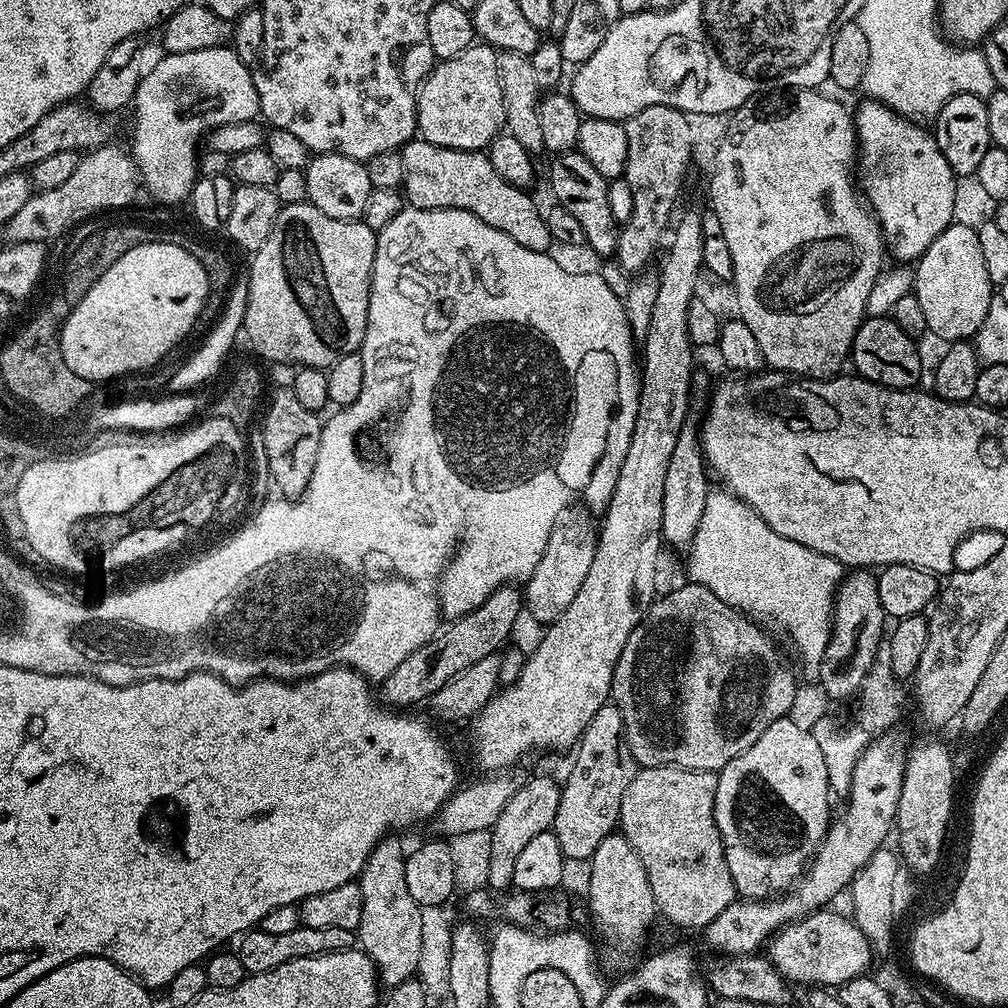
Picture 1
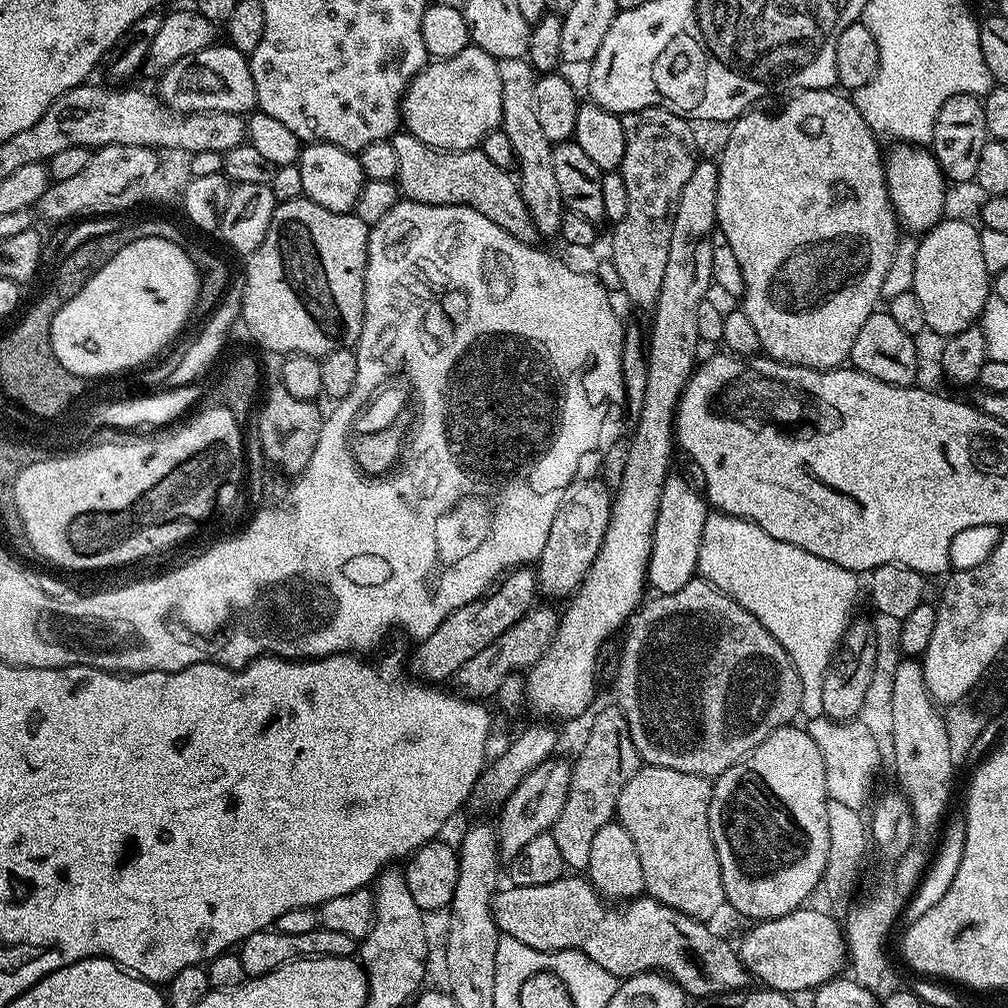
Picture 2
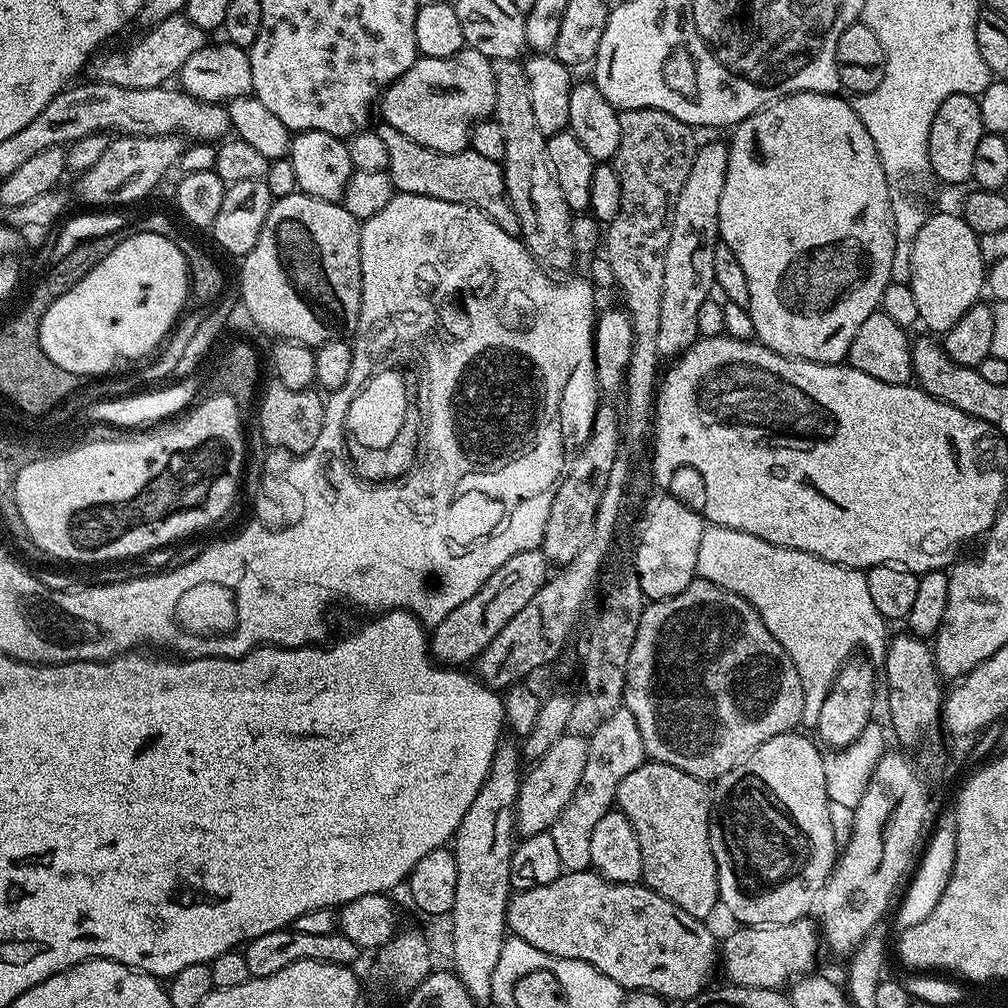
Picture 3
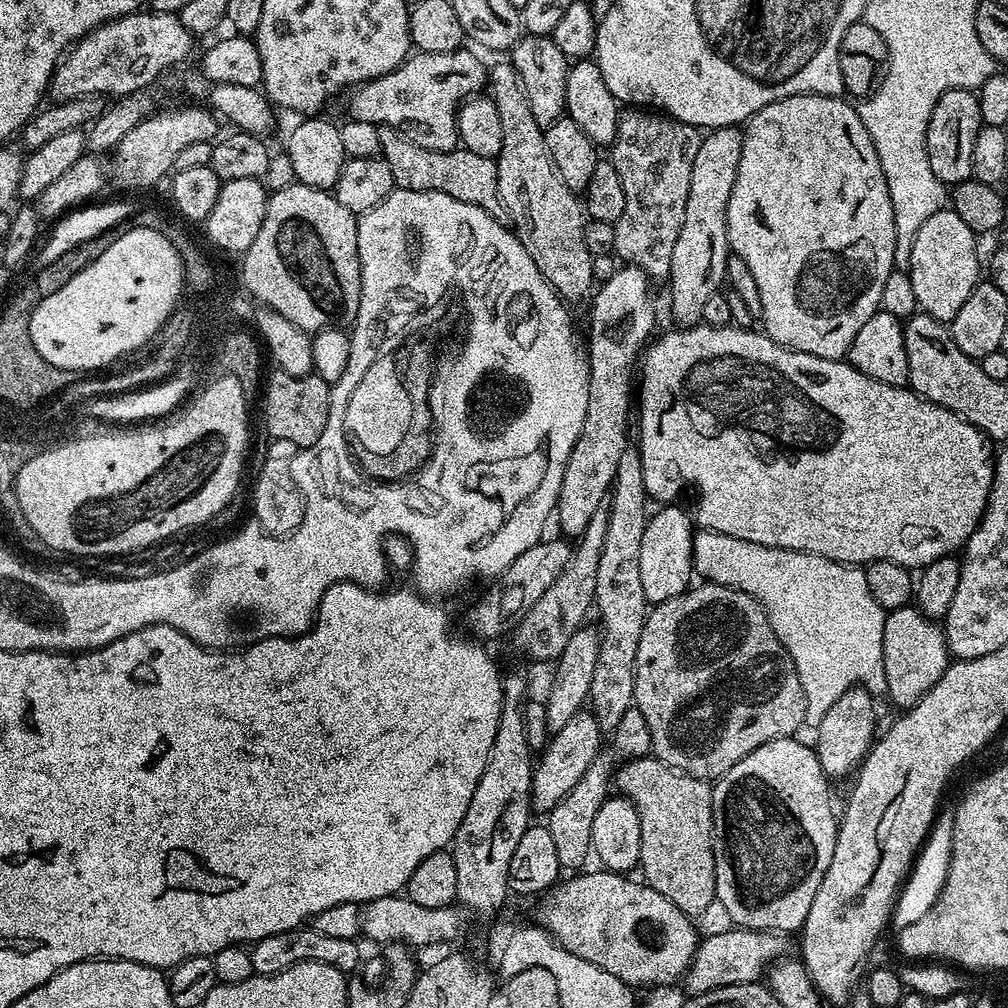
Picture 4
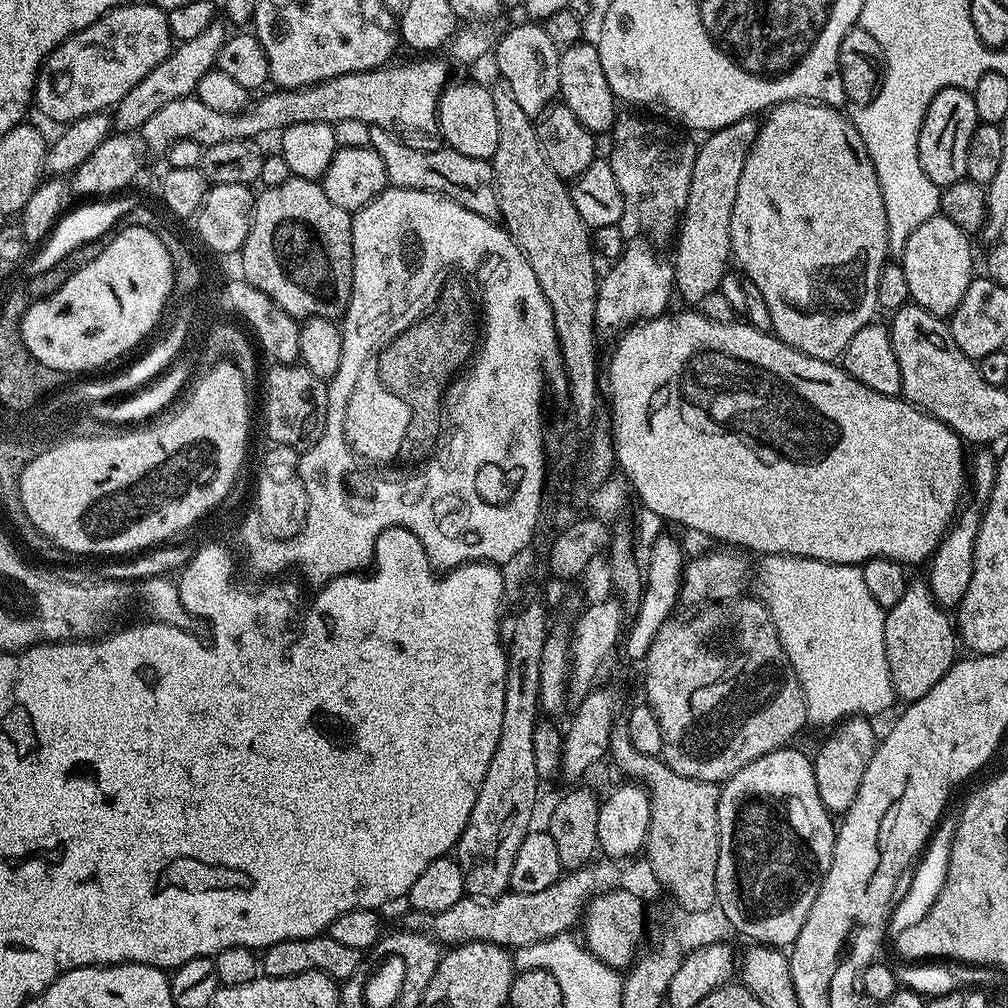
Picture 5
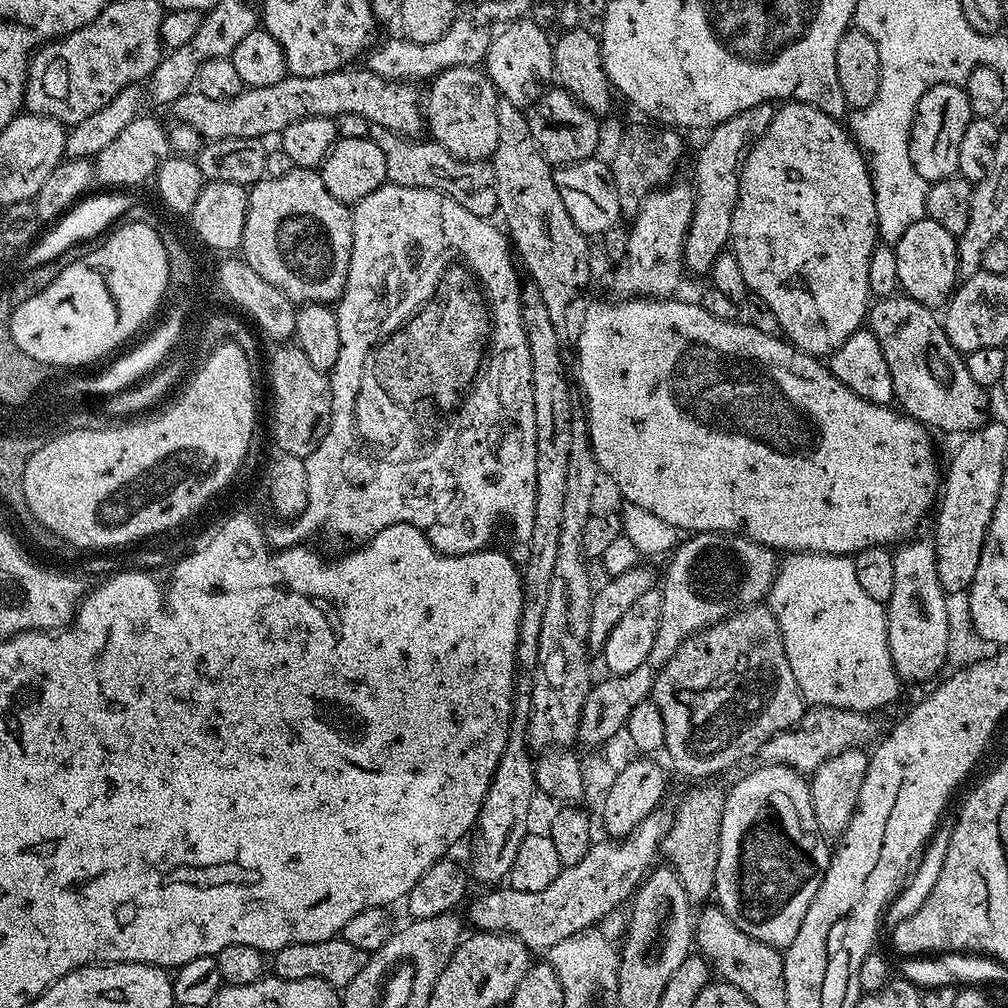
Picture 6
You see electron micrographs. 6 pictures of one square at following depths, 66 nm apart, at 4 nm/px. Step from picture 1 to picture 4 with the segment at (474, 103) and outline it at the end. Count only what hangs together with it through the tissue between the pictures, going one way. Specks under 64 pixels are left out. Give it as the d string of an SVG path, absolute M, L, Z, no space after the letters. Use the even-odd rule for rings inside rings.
M413 51L407 60L390 70L390 74L382 74L359 85L347 97L347 115L377 126L390 126L426 150L453 151L460 138L456 113L465 100L475 97L486 84L486 64L484 68L475 51L464 51L446 54Z

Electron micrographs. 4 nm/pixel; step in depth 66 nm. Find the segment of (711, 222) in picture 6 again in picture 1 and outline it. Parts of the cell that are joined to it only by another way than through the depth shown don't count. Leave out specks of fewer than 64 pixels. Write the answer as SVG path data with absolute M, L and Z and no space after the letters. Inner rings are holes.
M688 212L675 221L670 232L670 243L663 253L664 265L658 268L658 299L654 301L654 314L650 314L650 334L642 346L642 371L640 372L640 401L634 422L634 434L626 450L626 458L618 470L614 490L607 508L602 513L604 525L599 525L594 550L594 563L591 564L578 595L570 601L570 606L554 623L543 629L544 637L536 644L532 653L527 653L521 663L518 678L505 684L492 696L474 719L472 727L472 756L476 764L488 774L513 767L527 752L535 748L568 748L580 739L580 735L590 726L590 718L598 714L602 705L609 703L612 694L614 666L626 646L626 638L638 626L641 616L647 612L653 600L657 599L656 567L660 564L662 549L662 494L666 490L666 462L678 442L678 434L689 417L688 399L694 395L692 379L692 352L694 345L688 338L686 314L690 302L697 299L696 283L702 277L704 259L704 222L701 213Z

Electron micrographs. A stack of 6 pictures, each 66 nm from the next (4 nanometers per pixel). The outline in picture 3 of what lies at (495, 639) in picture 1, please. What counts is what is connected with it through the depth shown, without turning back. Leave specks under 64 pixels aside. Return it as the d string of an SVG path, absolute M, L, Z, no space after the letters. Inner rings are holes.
M540 548L522 550L522 554L514 554L514 558L510 558L510 562L502 562L502 566L498 566L498 570L494 570L494 574L490 574L490 578L486 578L486 582L480 587L478 594L466 598L466 602L462 602L462 606L454 606L454 610L450 610L450 614L446 614L446 618L442 618L442 622L438 622L431 629L430 651L433 660L445 666L471 665L476 657L482 654L482 650L486 650L486 646L490 646L490 642L494 642L494 638L498 638L502 626L506 626L506 622L510 622L510 618L514 618L514 614L518 614L518 610L522 610L522 606L526 606L526 602L530 602L530 598L534 598L534 594L538 594L538 590L542 590L542 586L550 579L548 568L550 569L550 561Z

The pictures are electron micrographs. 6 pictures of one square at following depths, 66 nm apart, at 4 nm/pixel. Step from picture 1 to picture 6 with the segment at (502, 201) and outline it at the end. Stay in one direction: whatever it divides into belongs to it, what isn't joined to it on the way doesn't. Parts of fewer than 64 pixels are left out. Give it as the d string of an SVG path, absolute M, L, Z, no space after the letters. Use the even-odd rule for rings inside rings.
M377 124L371 125L370 138L379 146L382 154L386 154L386 174L391 183L441 192L466 206L466 210L475 216L492 218L497 215L498 190L494 170L488 160L459 160L441 144L427 139L424 141L424 138L399 136Z

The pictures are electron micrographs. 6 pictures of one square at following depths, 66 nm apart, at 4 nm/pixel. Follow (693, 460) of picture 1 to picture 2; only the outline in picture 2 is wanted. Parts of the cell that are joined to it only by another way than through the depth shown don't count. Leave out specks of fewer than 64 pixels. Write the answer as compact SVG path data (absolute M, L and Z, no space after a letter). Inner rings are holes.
M670 474L664 483L664 489L658 502L652 549L649 552L646 580L656 587L657 593L682 590L686 582L697 575L698 554L704 527L710 515L710 505L699 491L695 492L682 477Z

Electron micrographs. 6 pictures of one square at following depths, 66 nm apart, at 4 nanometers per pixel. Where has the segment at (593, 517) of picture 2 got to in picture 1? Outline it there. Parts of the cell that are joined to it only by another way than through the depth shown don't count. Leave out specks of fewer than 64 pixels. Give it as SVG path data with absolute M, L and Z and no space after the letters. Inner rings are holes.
M568 520L557 523L550 538L546 542L546 550L542 558L538 558L538 566L534 566L532 575L528 577L522 588L522 604L540 626L554 623L570 606L570 601L578 595L578 589L594 563L594 550L596 549L595 527L591 528L584 520Z

